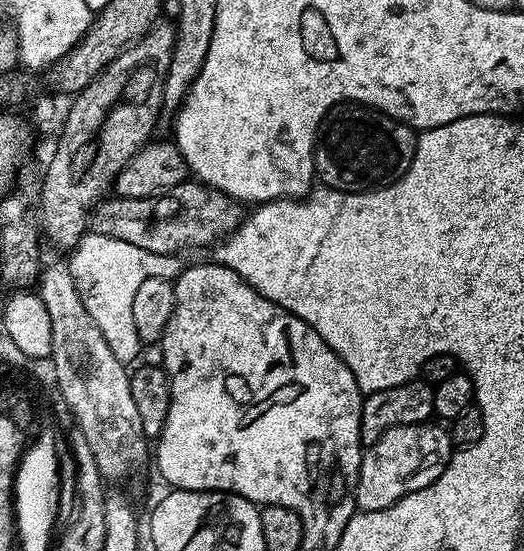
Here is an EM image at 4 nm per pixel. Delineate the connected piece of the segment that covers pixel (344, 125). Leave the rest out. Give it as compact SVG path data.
M360 104L334 106L317 131L317 148L313 152L315 174L330 190L361 194L397 182L411 168L418 131L405 122Z

